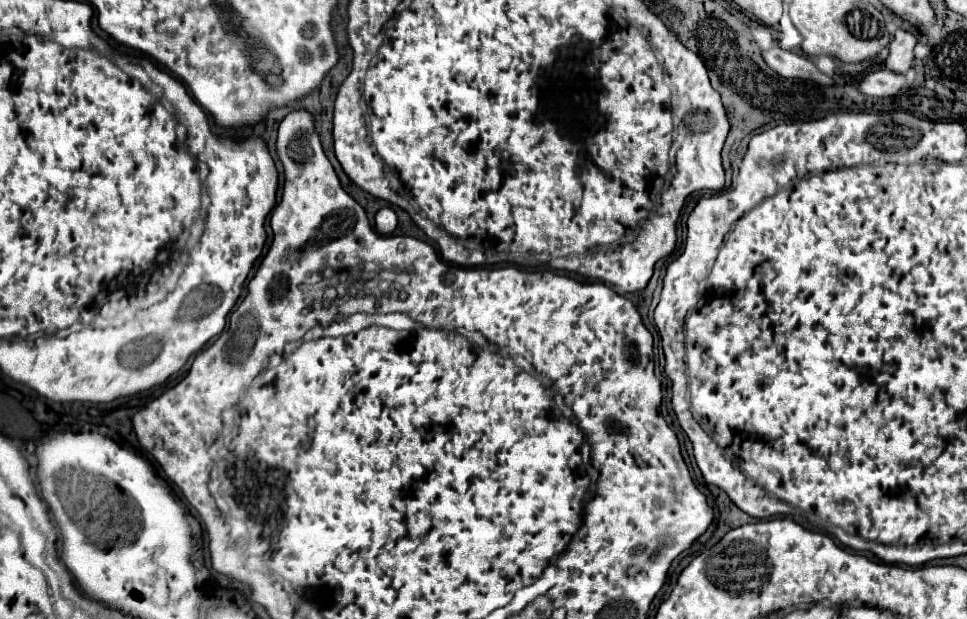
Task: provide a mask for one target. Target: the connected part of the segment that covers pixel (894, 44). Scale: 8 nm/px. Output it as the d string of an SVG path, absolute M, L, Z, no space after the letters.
M898 28L892 42L888 44L890 54L886 58L886 68L896 74L906 74L912 66L914 46L916 46L916 36L904 28Z

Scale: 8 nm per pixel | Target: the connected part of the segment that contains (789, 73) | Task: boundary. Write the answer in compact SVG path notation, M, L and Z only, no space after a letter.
M774 46L762 52L762 58L774 72L778 72L784 78L800 78L800 80L812 80L818 84L834 84L834 80L822 74L810 58L794 52L786 52L780 46Z

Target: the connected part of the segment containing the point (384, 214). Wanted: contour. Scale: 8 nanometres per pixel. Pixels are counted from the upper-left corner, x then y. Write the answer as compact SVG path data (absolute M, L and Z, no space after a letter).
M392 208L378 210L378 214L374 218L374 228L378 234L392 234L396 224L398 224L398 218L396 218L396 212Z

